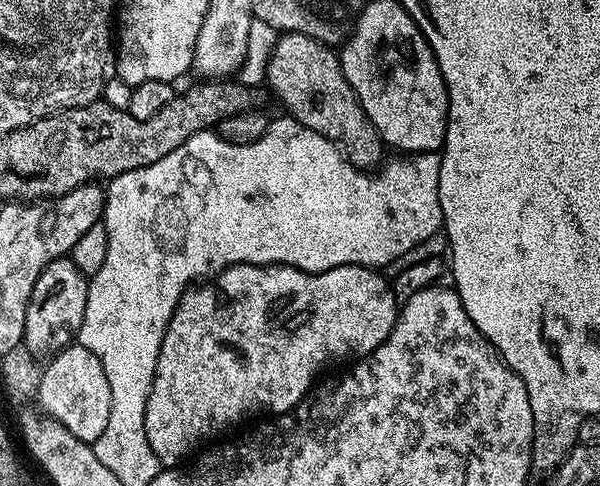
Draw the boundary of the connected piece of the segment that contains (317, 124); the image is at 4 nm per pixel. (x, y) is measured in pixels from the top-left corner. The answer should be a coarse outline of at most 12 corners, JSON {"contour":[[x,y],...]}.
{"contour":[[285,33],[265,64],[285,113],[373,171],[384,143],[339,55]]}

